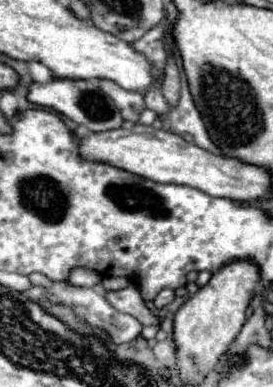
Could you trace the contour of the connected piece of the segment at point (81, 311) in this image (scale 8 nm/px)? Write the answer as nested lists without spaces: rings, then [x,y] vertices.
[[[56,281],[48,291],[52,303],[70,305],[78,317],[86,319],[94,327],[108,331],[116,343],[132,341],[142,331],[136,317],[116,311],[98,289],[74,287],[66,281]]]

